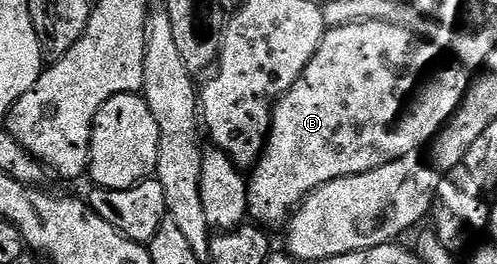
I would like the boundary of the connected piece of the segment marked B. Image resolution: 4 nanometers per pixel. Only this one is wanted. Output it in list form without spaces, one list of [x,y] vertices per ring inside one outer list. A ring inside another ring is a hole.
[[[365,19],[358,23],[346,23],[340,27],[332,27],[324,30],[323,39],[317,45],[313,57],[305,65],[305,69],[299,74],[299,79],[287,91],[274,100],[273,110],[269,120],[269,130],[265,135],[265,142],[260,150],[259,158],[255,160],[250,168],[249,178],[245,183],[245,202],[248,216],[256,219],[264,228],[273,223],[286,222],[291,212],[302,203],[305,196],[316,191],[321,185],[325,185],[334,179],[349,177],[357,173],[365,173],[377,169],[394,159],[405,157],[405,153],[418,151],[428,141],[435,138],[435,134],[443,128],[444,123],[454,115],[455,110],[463,101],[463,92],[469,86],[468,76],[463,76],[464,72],[458,66],[450,67],[442,59],[440,48],[434,42],[426,43],[423,39],[414,39],[403,27],[394,27],[394,22],[380,21],[378,19]]]

